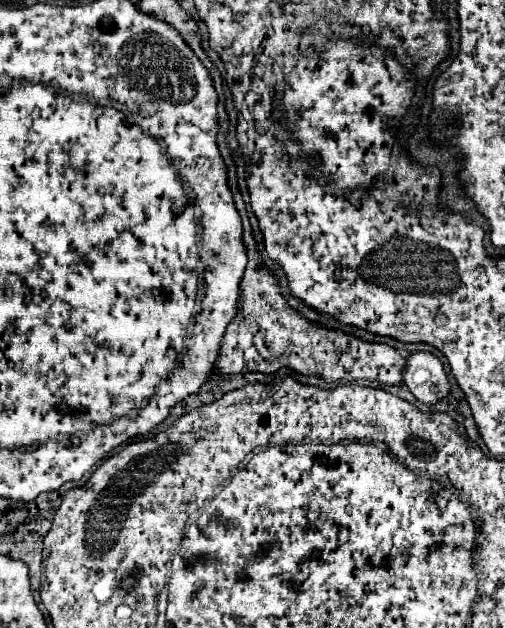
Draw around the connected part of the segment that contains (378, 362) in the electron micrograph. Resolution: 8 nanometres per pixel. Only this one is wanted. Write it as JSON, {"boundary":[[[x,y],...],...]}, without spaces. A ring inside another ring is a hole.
{"boundary":[[[230,188],[232,196],[234,196],[234,204],[236,210],[242,218],[242,226],[244,226],[244,246],[246,246],[246,254],[248,254],[248,266],[244,270],[242,276],[242,284],[240,284],[240,298],[238,298],[238,314],[236,318],[228,324],[226,334],[222,338],[222,346],[220,346],[220,360],[216,360],[216,374],[220,376],[232,376],[232,374],[248,374],[248,372],[262,372],[262,374],[274,374],[276,370],[280,370],[282,366],[292,368],[294,372],[302,374],[302,376],[318,376],[326,382],[338,382],[338,380],[378,380],[380,384],[388,384],[388,386],[400,386],[402,380],[402,370],[404,370],[404,362],[406,358],[398,354],[398,350],[394,350],[392,346],[386,344],[370,344],[370,342],[362,342],[354,336],[348,336],[344,332],[338,330],[320,330],[318,326],[314,326],[312,322],[308,322],[306,318],[302,318],[296,310],[292,310],[286,300],[280,294],[280,286],[278,280],[272,276],[272,272],[268,268],[264,268],[262,258],[258,254],[254,236],[252,236],[252,228],[248,222],[248,214],[244,208],[244,200],[240,196],[238,188]],[[264,326],[282,326],[282,334],[288,336],[288,350],[286,354],[278,356],[278,342],[270,342],[268,340],[268,348],[272,350],[272,354],[276,358],[264,360],[260,356],[260,352],[256,350],[252,338],[256,336],[256,332],[260,332]]]}

